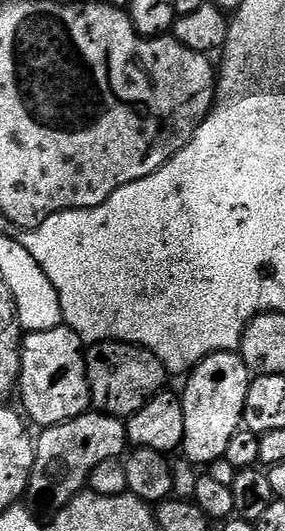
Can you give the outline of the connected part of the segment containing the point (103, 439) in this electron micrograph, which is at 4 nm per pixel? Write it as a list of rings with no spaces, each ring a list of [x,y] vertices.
[[[86,412],[69,422],[58,426],[50,426],[40,431],[41,439],[35,442],[33,456],[33,471],[29,474],[28,497],[33,497],[41,506],[46,506],[49,512],[56,512],[64,508],[67,503],[73,501],[89,485],[91,472],[103,460],[108,458],[121,458],[127,450],[127,426],[120,418],[114,418],[111,414],[100,412]]]

